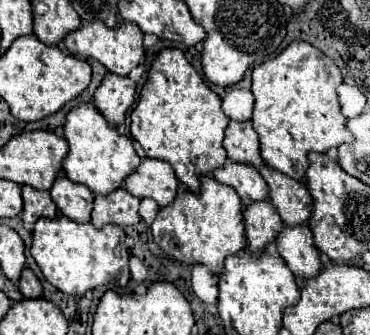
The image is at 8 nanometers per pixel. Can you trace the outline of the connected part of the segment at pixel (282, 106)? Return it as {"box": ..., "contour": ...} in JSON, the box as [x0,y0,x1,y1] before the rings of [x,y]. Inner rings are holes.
{"box":[252,40,352,180],"contour":[[[304,40],[290,42],[274,60],[254,68],[252,94],[256,102],[252,122],[260,136],[262,160],[268,166],[290,178],[304,180],[308,152],[326,152],[352,140],[346,128],[346,116],[338,104],[336,88],[340,82],[340,68]]]}

